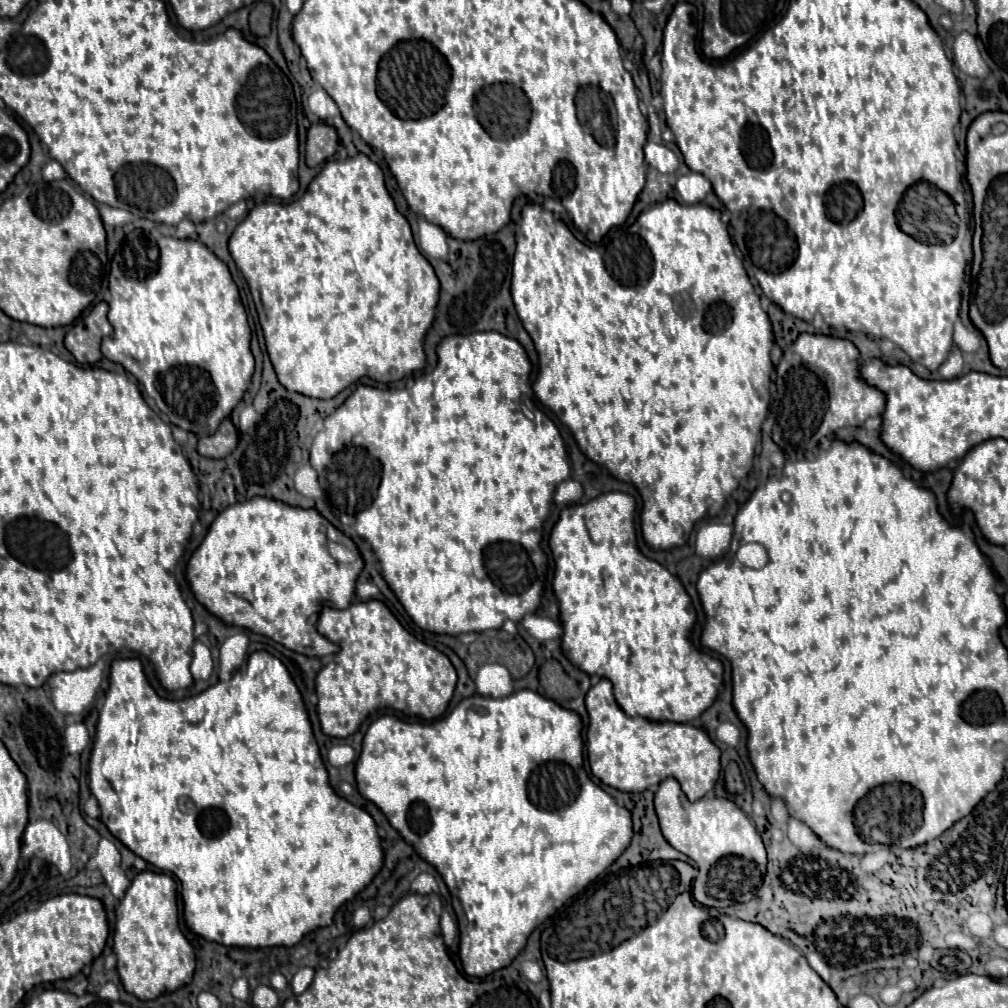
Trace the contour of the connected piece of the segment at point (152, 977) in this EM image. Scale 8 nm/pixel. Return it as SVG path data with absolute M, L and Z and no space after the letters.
M142 871L132 879L132 885L116 907L116 971L124 989L134 993L138 999L154 999L164 991L174 991L192 981L194 949L180 931L176 899L176 881L170 875Z

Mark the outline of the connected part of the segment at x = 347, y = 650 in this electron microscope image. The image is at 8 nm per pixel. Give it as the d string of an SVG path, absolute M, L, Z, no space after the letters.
M376 599L358 601L346 609L324 607L320 613L318 631L332 643L340 645L340 651L326 667L320 669L316 677L318 719L326 735L330 737L352 735L364 723L364 719L380 707L392 707L422 719L434 719L446 711L458 679L454 665L436 647L430 647L424 641L418 641L414 635L410 635L382 601Z

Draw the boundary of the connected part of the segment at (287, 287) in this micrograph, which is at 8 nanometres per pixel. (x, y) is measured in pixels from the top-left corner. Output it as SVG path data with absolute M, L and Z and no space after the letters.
M358 153L356 157L350 157L346 161L328 161L324 165L324 169L310 183L310 191L300 201L294 201L290 205L272 205L270 203L270 205L254 207L248 213L248 217L244 221L240 221L238 227L234 229L234 233L230 237L230 253L250 285L250 291L252 291L252 297L256 303L256 311L260 317L260 325L264 331L270 361L276 369L280 383L284 383L284 387L288 387L288 391L296 391L296 393L316 397L316 399L332 399L342 389L346 389L348 385L352 385L354 381L358 381L362 377L372 377L380 383L390 383L390 381L398 381L398 379L406 377L408 373L412 373L416 369L426 367L424 337L426 337L428 329L432 327L432 321L436 315L440 281L438 281L432 265L428 263L428 259L418 251L414 237L412 237L410 223L396 209L396 203L386 189L382 169L374 161L370 161L364 153Z

